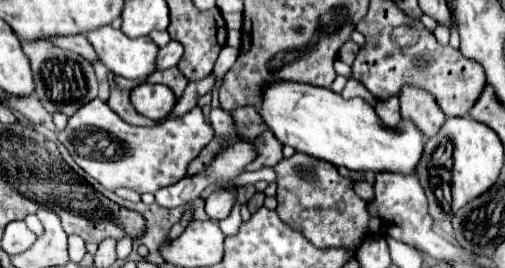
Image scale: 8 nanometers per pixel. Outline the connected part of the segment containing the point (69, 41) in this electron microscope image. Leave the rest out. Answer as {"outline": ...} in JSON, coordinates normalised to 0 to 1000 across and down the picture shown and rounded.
{"outline":[[[109,134],[109,142],[93,142],[93,157],[101,157],[105,172],[117,172],[117,179],[133,179],[141,194],[152,194],[152,201],[160,201],[164,216],[172,216],[180,231],[192,224],[188,187],[172,157],[168,134]]]}

